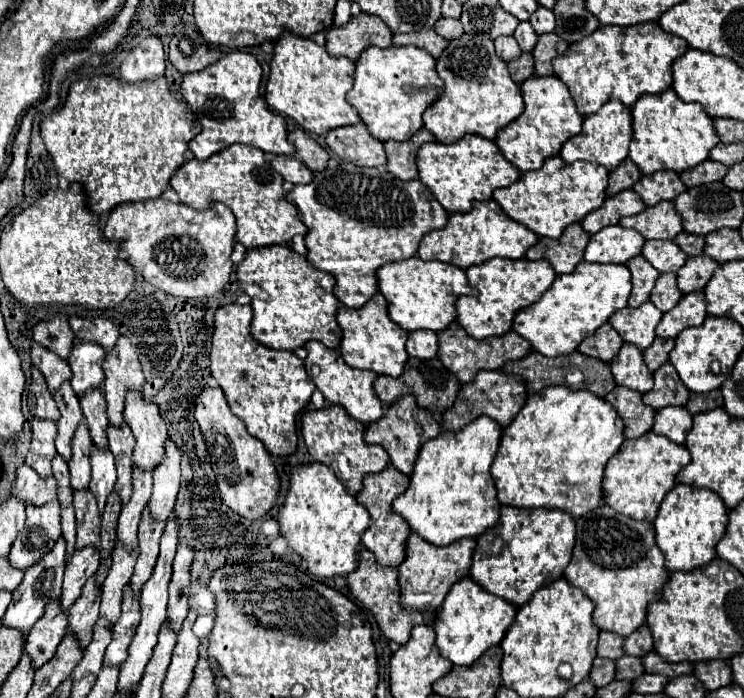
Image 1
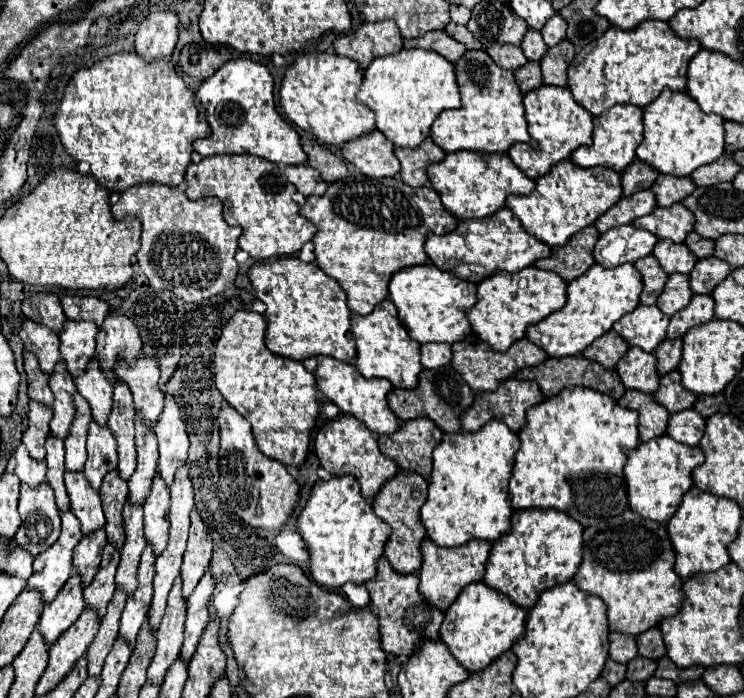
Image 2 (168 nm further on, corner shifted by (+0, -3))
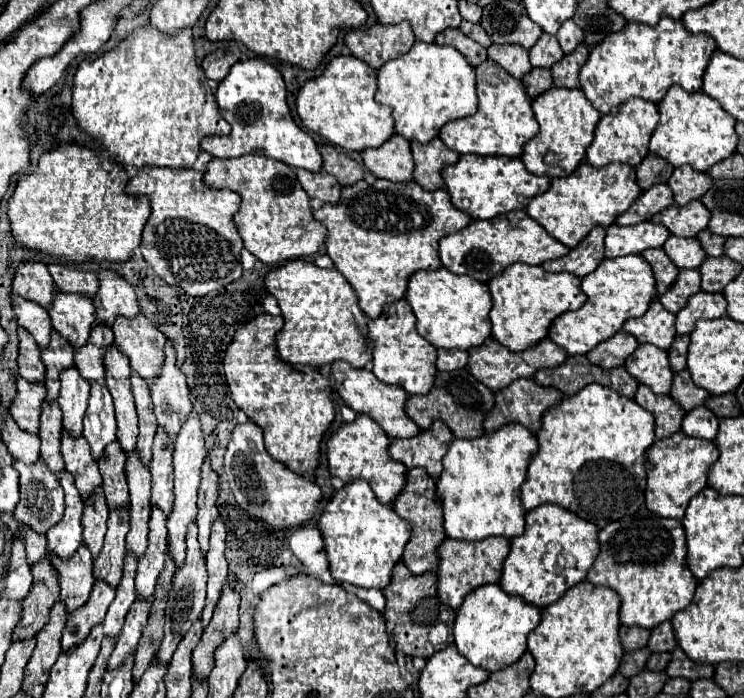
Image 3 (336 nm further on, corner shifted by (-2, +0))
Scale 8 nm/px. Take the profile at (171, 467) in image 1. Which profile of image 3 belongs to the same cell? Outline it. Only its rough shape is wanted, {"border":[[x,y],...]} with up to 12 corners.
{"border":[[165,345],[165,363],[151,383],[159,427],[177,439],[191,401],[175,351]]}

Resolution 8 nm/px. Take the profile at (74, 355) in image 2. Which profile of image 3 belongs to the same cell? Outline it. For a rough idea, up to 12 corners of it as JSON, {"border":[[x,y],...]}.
{"border":[[77,295],[53,301],[53,329],[73,349],[87,343],[95,305]]}

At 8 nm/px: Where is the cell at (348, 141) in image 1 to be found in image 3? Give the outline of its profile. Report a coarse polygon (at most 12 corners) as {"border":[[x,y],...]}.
{"border":[[391,135],[361,159],[375,177],[413,179],[409,141]]}

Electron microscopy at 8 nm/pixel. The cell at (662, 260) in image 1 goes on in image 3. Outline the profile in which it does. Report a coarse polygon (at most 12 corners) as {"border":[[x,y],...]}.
{"border":[[669,235],[663,251],[679,269],[707,257],[695,237]]}

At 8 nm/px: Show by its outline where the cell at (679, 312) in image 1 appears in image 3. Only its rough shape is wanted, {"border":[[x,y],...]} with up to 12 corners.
{"border":[[699,291],[675,317],[677,333],[725,315],[721,293]]}

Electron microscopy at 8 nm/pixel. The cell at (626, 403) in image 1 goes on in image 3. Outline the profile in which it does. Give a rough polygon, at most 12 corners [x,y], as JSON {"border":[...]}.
{"border":[[639,385],[633,399],[653,413],[657,439],[681,429],[685,413],[669,395]]}

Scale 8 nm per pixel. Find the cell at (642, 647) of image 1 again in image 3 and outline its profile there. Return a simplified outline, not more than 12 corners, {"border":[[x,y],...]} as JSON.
{"border":[[669,621],[651,629],[651,651],[673,651],[675,643]]}

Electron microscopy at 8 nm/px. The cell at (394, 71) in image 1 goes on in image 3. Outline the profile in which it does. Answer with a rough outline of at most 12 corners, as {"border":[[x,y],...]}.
{"border":[[417,41],[377,71],[395,133],[429,143],[477,111],[473,67]]}

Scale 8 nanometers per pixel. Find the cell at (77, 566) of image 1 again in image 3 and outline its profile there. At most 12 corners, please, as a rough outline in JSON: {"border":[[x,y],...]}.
{"border":[[97,489],[83,511],[83,543],[93,559],[103,549],[109,509]]}

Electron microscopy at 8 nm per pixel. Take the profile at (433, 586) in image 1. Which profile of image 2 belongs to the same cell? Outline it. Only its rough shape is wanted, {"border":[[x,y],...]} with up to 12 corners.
{"border":[[491,542],[421,546],[421,596],[447,610],[483,580]]}

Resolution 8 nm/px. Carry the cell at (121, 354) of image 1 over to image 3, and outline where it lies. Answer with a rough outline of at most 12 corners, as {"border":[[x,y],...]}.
{"border":[[101,269],[93,301],[97,323],[139,315],[137,295],[125,279]]}

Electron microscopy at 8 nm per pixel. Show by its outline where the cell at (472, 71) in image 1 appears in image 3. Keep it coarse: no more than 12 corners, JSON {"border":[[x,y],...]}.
{"border":[[495,61],[475,67],[479,109],[439,139],[519,157],[539,131],[531,97]]}

